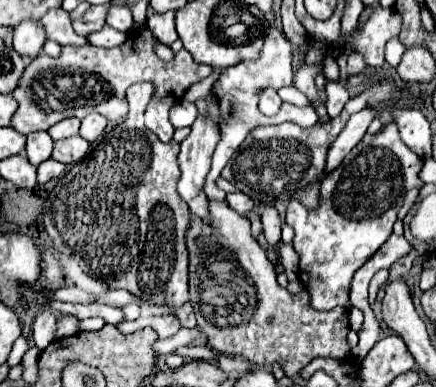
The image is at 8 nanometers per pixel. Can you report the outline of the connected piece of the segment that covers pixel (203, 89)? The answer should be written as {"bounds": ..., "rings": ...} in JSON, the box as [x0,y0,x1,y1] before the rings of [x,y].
{"bounds":[184,68,222,103],"rings":[[[213,68],[212,73],[207,78],[195,83],[187,90],[184,99],[195,103],[199,98],[210,94],[213,83],[219,79],[221,73],[222,70],[220,68]]]}

